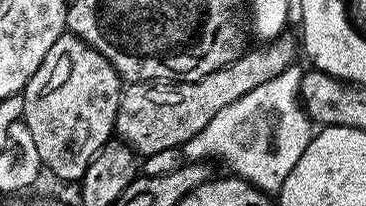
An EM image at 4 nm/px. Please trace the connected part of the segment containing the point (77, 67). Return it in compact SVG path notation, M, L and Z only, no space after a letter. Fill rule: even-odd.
M74 35L59 37L49 47L37 77L43 80L43 109L35 109L36 86L26 85L21 94L23 120L33 135L33 143L37 143L44 170L63 181L78 183L100 149L112 140L124 82L105 55Z

